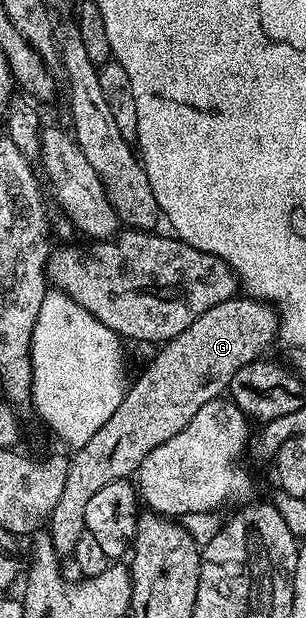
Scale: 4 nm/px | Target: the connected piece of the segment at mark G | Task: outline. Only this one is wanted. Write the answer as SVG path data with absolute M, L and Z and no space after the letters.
M234 297L207 309L179 337L169 340L160 348L161 351L149 363L149 368L138 377L137 380L128 384L125 396L119 401L119 409L107 417L104 425L98 429L87 441L87 445L76 448L72 452L67 471L67 483L63 485L63 494L59 501L55 501L55 509L47 520L47 530L53 550L58 556L72 556L75 544L79 537L86 534L85 510L87 501L103 489L103 485L111 485L111 481L129 479L136 476L141 470L141 463L163 441L171 441L171 437L182 434L194 422L193 419L212 399L224 396L229 390L231 377L243 369L243 365L252 363L254 359L262 354L261 351L269 342L279 335L279 312L276 307L261 302L260 298L250 299L248 297Z

